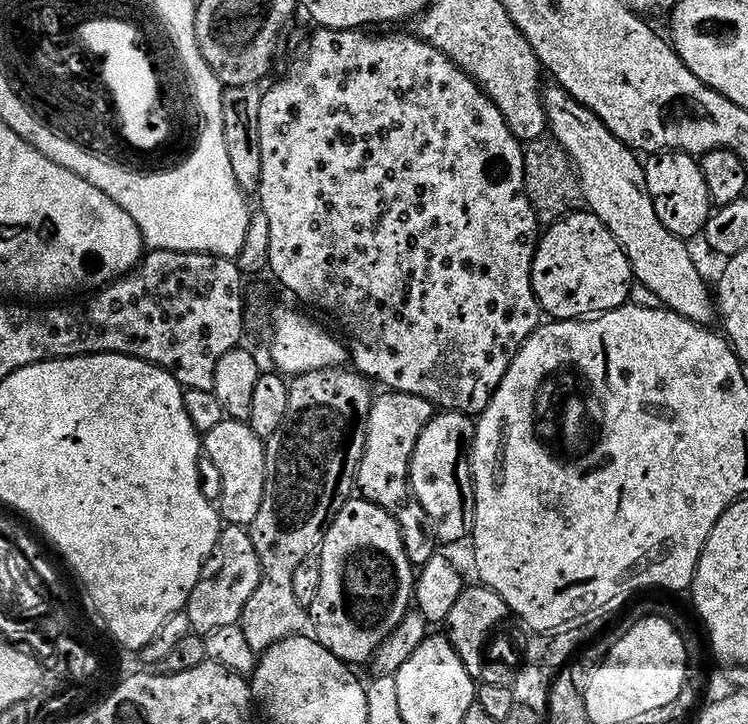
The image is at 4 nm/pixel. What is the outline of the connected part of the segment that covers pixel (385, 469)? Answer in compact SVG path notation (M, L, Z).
M385 392L373 401L374 412L378 416L391 416L380 422L374 423L366 438L366 448L361 460L358 460L358 486L362 490L361 495L379 504L381 507L391 505L390 498L399 498L400 501L415 502L420 494L408 487L408 478L405 475L406 460L410 453L410 447L414 446L420 431L431 419L434 408L429 401L412 392L397 393Z

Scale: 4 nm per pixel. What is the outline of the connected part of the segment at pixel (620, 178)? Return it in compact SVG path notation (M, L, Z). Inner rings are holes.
M563 93L560 96L561 100L558 102L548 102L545 105L545 113L547 120L547 131L551 139L555 140L557 144L567 153L569 160L572 161L573 167L580 177L581 185L585 189L588 188L592 193L587 193L586 208L592 215L599 218L602 223L610 229L613 236L620 242L620 247L628 253L628 261L632 263L632 275L637 281L640 280L643 287L650 293L653 288L654 296L658 292L660 294L656 297L659 300L662 296L664 299L660 304L668 300L665 308L669 308L671 304L676 304L676 313L679 316L685 316L688 320L695 320L697 322L708 322L714 316L714 300L708 297L708 287L706 280L696 280L696 273L692 272L693 266L697 265L694 256L691 256L684 248L679 248L679 243L673 242L674 237L671 232L665 228L664 223L660 220L660 216L656 213L656 201L652 199L651 195L641 185L635 184L632 179L636 175L641 175L642 168L639 163L636 163L634 156L627 152L627 146L623 144L616 136L612 134L606 126L602 123L600 118L591 112L588 107L580 104L571 95Z

